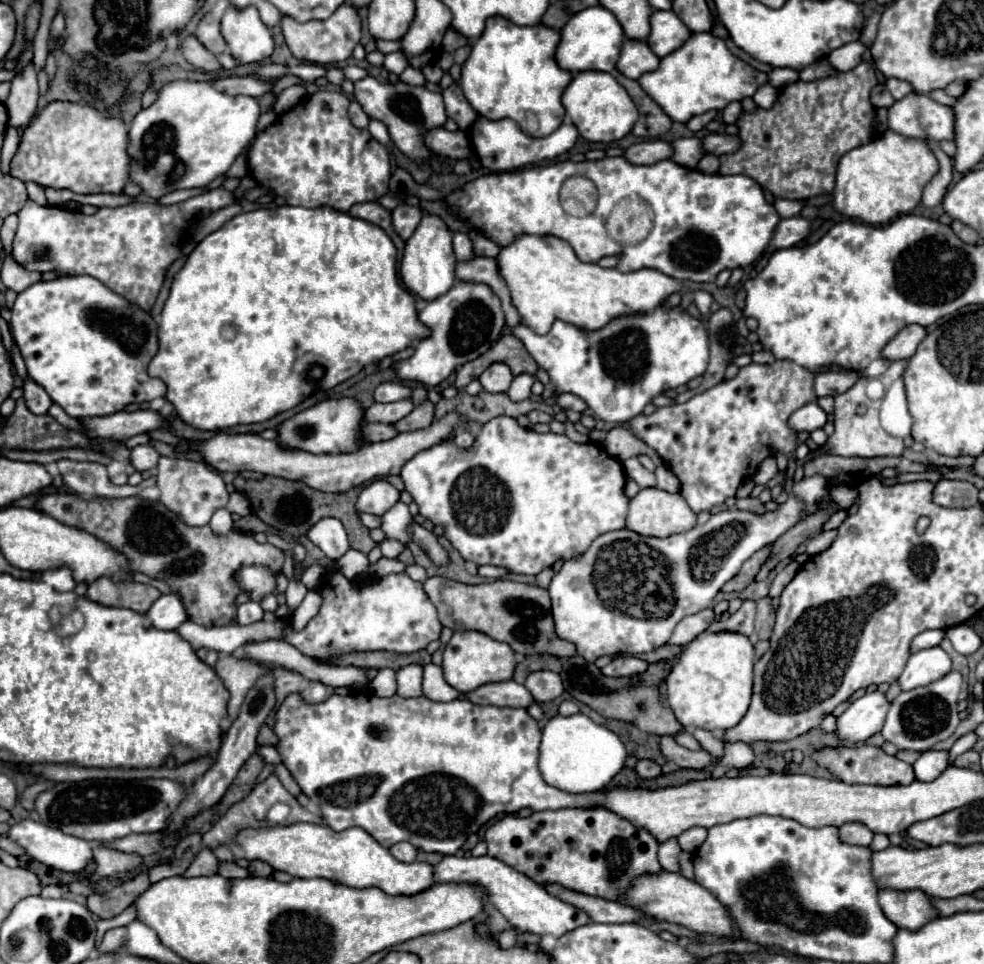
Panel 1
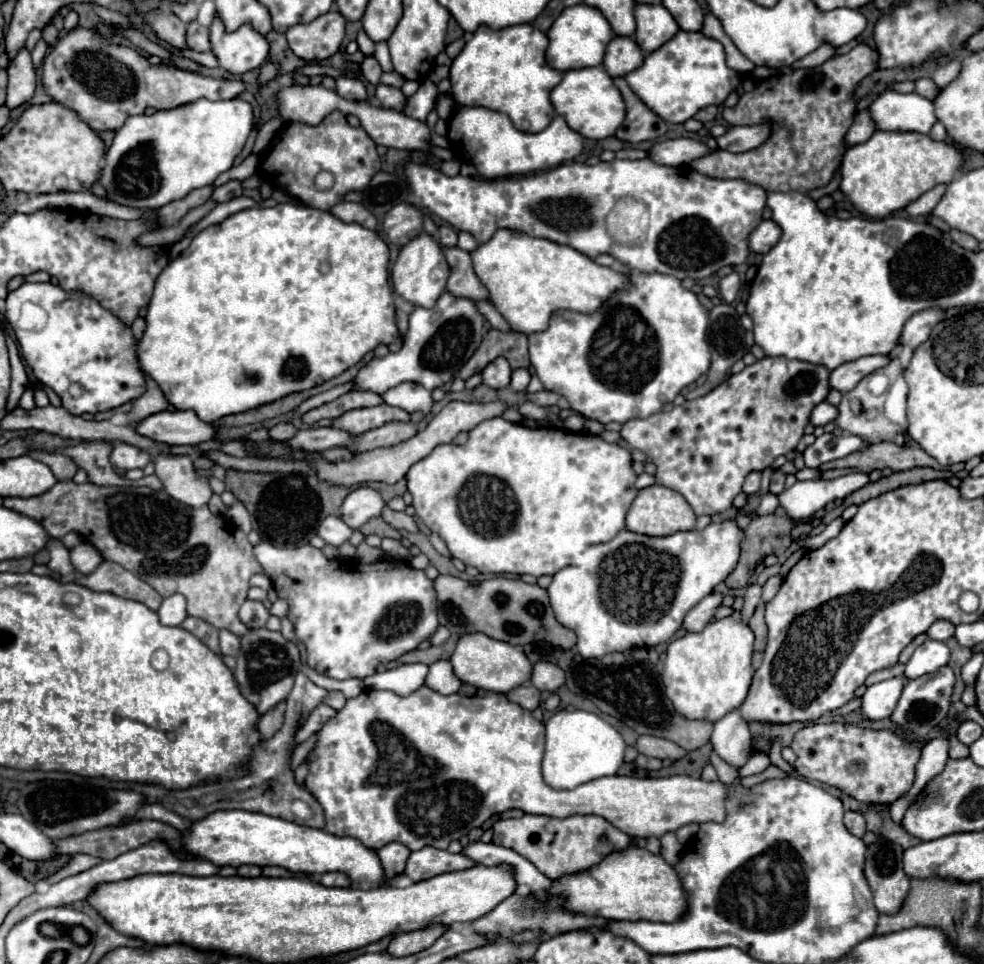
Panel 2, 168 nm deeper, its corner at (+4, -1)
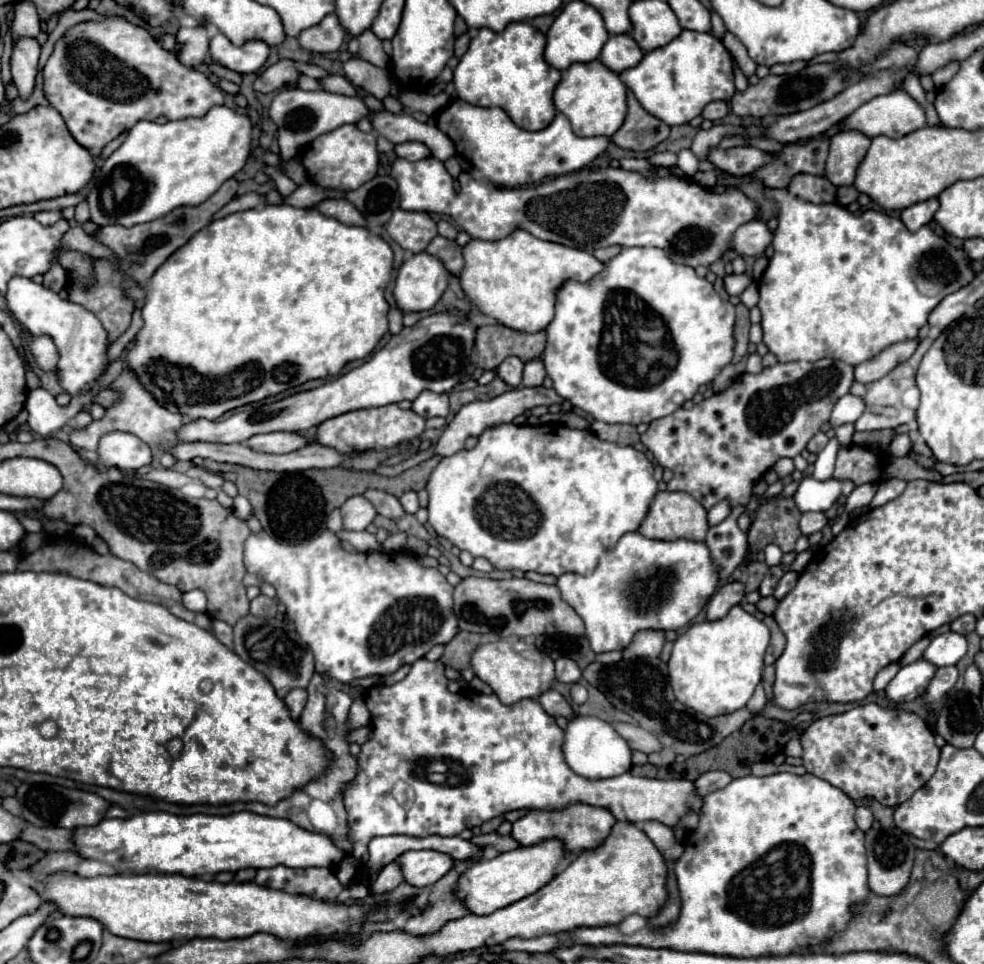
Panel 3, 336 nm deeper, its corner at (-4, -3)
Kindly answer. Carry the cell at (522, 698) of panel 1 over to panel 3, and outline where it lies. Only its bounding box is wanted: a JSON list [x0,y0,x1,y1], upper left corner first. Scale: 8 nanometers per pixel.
[538,690,576,720]

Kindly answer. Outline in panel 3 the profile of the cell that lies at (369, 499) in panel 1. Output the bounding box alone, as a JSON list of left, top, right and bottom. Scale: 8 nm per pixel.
[340,496,376,530]

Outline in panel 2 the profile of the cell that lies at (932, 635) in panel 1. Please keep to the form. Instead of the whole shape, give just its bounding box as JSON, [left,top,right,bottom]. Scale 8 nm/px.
[926,620,954,642]

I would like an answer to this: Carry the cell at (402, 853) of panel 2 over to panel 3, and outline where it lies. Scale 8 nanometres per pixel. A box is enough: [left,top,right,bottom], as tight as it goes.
[370,862,402,894]

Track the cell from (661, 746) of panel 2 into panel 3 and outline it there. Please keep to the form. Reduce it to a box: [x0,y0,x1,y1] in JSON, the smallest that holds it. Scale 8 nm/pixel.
[612,722,660,754]

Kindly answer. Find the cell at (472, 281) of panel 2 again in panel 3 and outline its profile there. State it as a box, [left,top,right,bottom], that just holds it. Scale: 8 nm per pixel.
[424,236,464,276]

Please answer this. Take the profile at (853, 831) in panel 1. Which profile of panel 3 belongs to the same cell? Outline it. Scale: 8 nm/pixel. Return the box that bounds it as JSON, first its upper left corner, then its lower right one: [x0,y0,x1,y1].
[856,806,874,832]

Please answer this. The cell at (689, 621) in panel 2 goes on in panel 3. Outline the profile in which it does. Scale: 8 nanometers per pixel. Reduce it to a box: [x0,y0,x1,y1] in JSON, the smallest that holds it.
[706,582,744,620]

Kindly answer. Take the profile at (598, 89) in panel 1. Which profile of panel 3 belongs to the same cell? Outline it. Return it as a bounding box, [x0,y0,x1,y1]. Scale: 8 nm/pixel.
[554,60,626,136]

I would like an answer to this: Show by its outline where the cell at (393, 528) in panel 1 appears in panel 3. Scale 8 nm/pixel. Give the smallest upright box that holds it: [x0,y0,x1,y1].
[400,492,420,514]

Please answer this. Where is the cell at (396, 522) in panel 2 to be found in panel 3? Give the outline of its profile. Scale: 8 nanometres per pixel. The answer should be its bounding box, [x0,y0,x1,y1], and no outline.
[362,490,404,518]

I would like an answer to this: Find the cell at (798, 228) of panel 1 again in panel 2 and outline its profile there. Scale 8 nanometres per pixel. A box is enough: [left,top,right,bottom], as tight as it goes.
[750,220,782,254]

